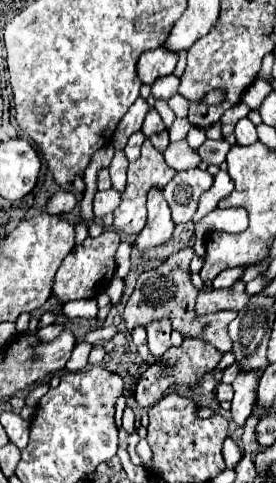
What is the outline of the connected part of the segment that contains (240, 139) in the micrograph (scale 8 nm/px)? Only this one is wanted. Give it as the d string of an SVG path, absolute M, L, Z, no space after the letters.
M241 118L235 124L235 136L237 136L237 144L241 144L241 146L249 146L249 144L255 144L259 140L255 124L249 118Z

